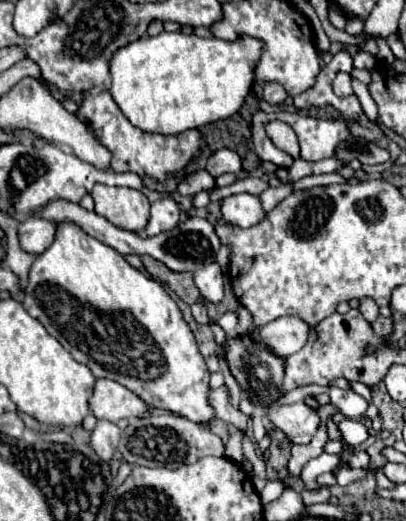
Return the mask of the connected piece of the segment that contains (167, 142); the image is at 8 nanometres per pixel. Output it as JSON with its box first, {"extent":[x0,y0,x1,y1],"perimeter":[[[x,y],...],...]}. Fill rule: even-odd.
{"extent":[77,91,205,181],"perimeter":[[[109,91],[99,93],[95,99],[85,97],[83,105],[79,107],[77,117],[81,121],[85,121],[93,129],[95,137],[113,153],[111,169],[117,171],[117,173],[131,171],[131,173],[137,173],[139,177],[151,175],[151,177],[163,181],[167,175],[185,169],[187,163],[193,157],[197,157],[203,151],[203,147],[205,147],[205,141],[203,141],[203,137],[201,137],[201,133],[197,129],[183,131],[183,133],[171,135],[171,137],[165,137],[165,135],[159,135],[159,133],[141,131],[139,127],[135,127],[135,125],[131,125],[127,121],[127,117],[121,113],[117,103],[111,99]]]}

